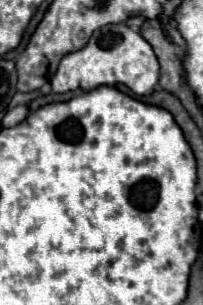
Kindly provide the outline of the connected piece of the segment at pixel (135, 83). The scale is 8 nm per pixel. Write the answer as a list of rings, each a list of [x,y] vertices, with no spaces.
[[[117,23],[101,27],[101,35],[99,31],[95,31],[85,49],[65,55],[65,59],[61,59],[59,63],[57,73],[51,79],[51,85],[55,93],[67,93],[77,89],[91,91],[101,85],[125,85],[135,95],[151,95],[157,81],[159,81],[159,61],[151,45],[143,39],[141,33],[133,31],[123,23]]]

